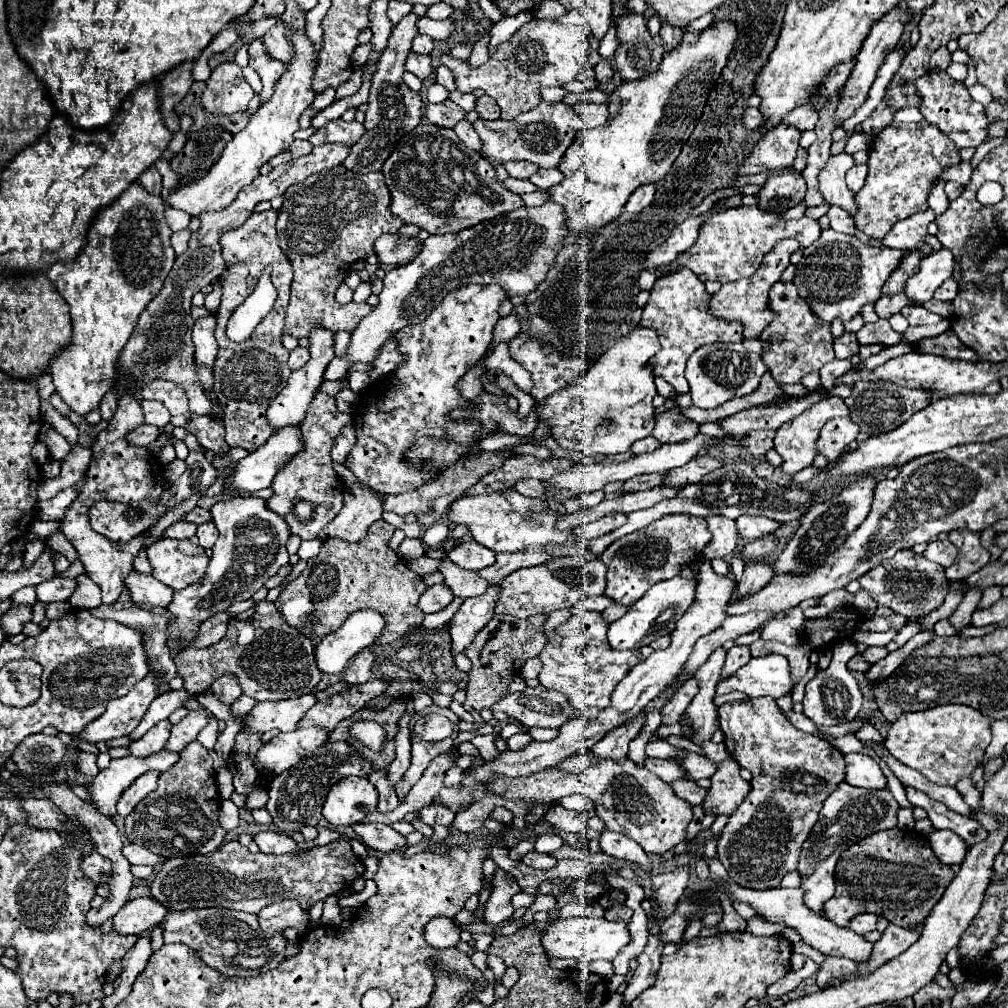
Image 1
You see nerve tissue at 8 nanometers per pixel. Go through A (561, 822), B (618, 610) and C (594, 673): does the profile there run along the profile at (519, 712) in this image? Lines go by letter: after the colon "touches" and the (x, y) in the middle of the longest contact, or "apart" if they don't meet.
A: apart
B: apart
C: touches (562, 694)

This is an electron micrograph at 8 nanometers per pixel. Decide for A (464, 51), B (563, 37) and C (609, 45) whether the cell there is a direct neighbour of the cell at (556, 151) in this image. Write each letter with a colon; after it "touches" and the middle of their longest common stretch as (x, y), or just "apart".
A: apart
B: touches (527, 110)
C: apart

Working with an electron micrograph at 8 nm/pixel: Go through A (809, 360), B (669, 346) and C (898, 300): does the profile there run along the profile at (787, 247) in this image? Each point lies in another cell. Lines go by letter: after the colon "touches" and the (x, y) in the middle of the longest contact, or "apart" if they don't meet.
A: touches (769, 309)
B: touches (724, 318)
C: apart

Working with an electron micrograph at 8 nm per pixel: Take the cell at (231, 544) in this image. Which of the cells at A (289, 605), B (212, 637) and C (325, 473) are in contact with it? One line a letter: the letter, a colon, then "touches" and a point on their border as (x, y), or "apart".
A: apart
B: touches (202, 622)
C: touches (282, 518)

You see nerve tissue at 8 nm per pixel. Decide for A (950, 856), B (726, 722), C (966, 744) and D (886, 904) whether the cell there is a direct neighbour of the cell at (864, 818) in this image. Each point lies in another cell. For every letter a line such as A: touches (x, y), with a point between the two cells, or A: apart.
A: apart
B: touches (815, 824)
C: apart
D: touches (840, 857)

